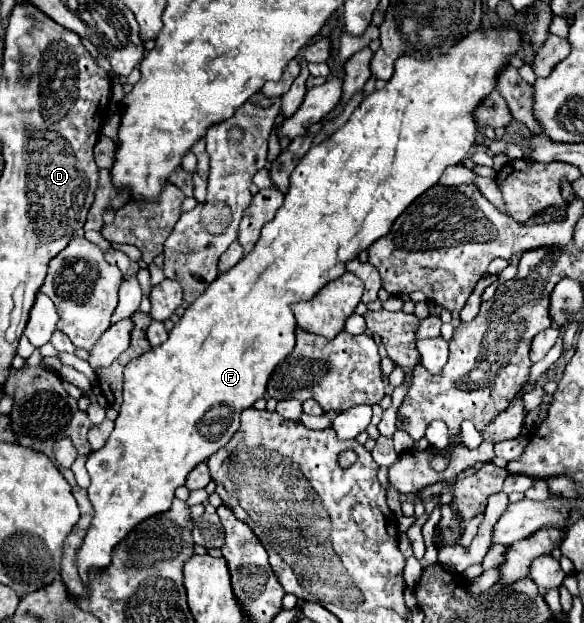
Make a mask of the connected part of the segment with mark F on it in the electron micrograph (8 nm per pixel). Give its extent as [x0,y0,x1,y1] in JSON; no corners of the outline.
[76,23,520,577]

